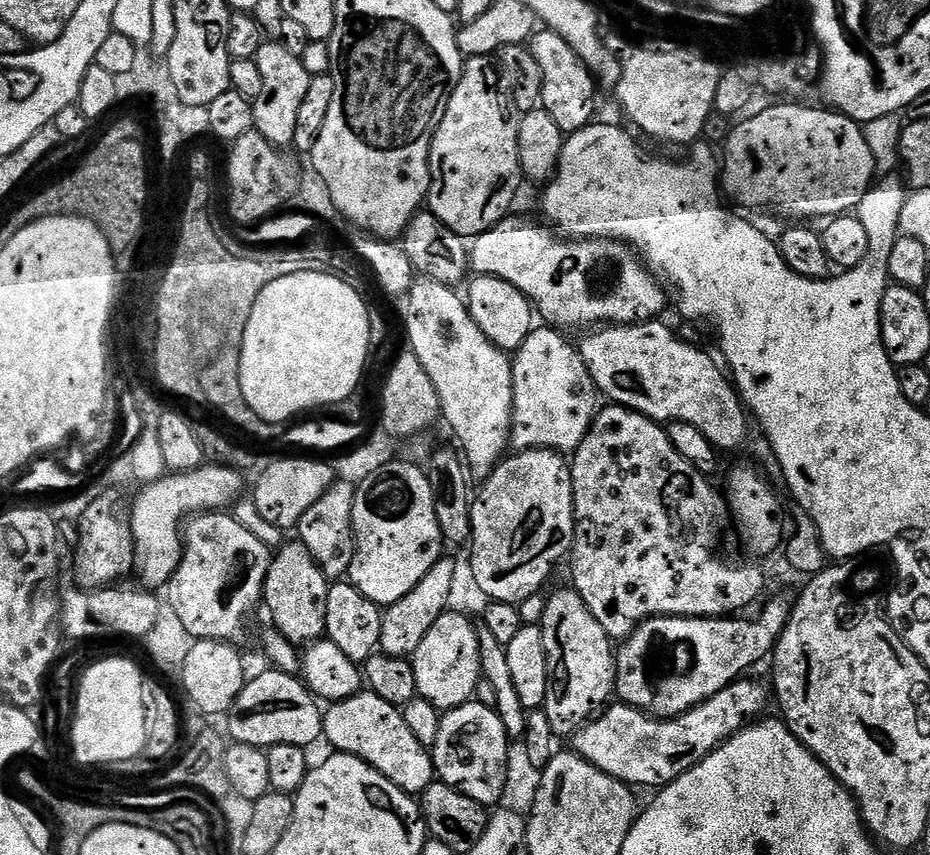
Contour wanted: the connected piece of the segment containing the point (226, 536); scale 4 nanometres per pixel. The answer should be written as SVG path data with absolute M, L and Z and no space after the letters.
M227 511L206 512L196 514L187 521L188 540L183 541L180 565L166 585L168 592L167 607L182 621L182 626L190 630L193 641L223 640L225 642L239 641L244 632L244 623L252 612L255 604L261 603L264 594L264 583L270 563L270 551L240 520L228 516Z

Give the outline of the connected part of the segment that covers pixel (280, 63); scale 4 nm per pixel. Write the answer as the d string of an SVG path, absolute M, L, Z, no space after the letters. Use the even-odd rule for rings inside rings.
M279 42L261 44L255 62L262 74L262 94L252 101L255 131L260 132L262 138L271 144L291 145L294 126L298 126L298 106L302 106L306 98L306 90L310 90L313 76L307 72L301 57L290 54L290 50L286 50L286 46Z

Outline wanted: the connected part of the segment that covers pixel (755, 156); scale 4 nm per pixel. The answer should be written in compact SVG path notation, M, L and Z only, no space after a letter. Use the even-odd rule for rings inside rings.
M784 102L788 104L776 104L773 108L764 108L757 116L752 116L749 120L741 119L740 125L733 127L728 133L728 139L722 145L724 151L724 176L722 172L722 192L732 200L737 200L744 208L773 208L776 212L781 212L784 216L824 216L831 218L841 214L848 214L856 207L856 203L868 193L868 189L873 187L874 179L877 175L874 155L870 152L869 143L863 137L863 127L851 120L849 116L827 107L803 108L800 102Z

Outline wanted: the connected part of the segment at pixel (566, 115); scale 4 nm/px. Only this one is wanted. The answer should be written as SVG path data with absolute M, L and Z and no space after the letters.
M540 30L531 37L530 47L534 54L534 62L538 62L538 70L542 74L542 90L540 91L540 104L554 123L558 130L571 134L588 127L593 123L594 116L588 107L596 96L596 80L593 69L570 50L570 42L562 38L557 32Z

